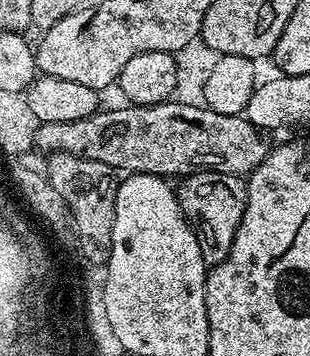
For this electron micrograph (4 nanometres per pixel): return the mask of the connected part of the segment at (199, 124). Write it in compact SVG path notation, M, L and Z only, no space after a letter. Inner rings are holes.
M164 102L162 104L131 104L127 108L111 108L100 110L93 113L89 118L77 118L77 122L53 122L44 125L45 142L49 145L48 149L51 152L68 152L69 154L77 154L81 158L93 158L97 162L105 162L105 166L109 166L113 170L118 170L123 174L149 174L150 176L162 176L164 178L182 178L192 176L194 172L220 172L221 174L233 174L234 176L242 176L244 178L250 176L252 170L257 166L261 166L261 162L266 158L269 151L269 143L260 129L247 121L246 115L230 116L229 114L219 114L216 110L201 106L187 106L176 102Z

